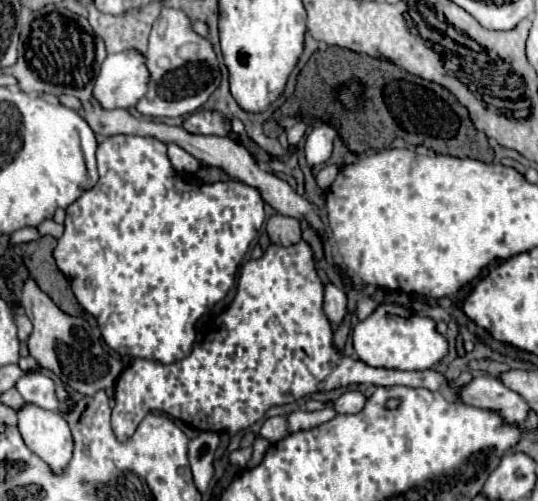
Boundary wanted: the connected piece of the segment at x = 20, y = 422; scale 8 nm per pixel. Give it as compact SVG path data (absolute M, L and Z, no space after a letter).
M27 401L17 409L17 429L25 445L55 473L65 471L73 455L73 439L67 421L59 413L41 409Z

